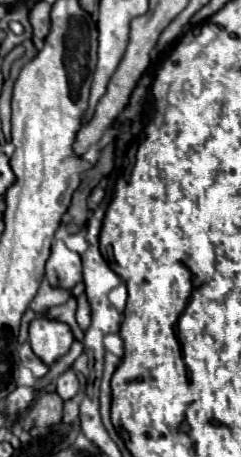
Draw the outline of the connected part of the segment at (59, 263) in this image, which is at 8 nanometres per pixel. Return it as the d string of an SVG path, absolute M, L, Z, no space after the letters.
M63 239L53 241L53 251L47 259L45 277L53 287L71 291L83 277L81 277L81 257L71 251Z

